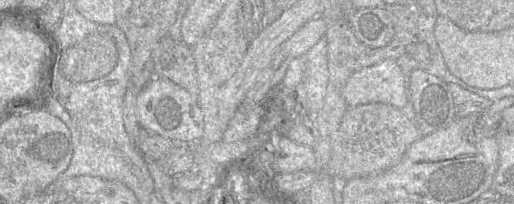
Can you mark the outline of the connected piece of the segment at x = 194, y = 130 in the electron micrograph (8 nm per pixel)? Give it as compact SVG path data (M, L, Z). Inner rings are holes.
M155 76L137 97L137 114L142 128L172 140L174 143L197 144L204 130L201 108L191 94L164 77Z

